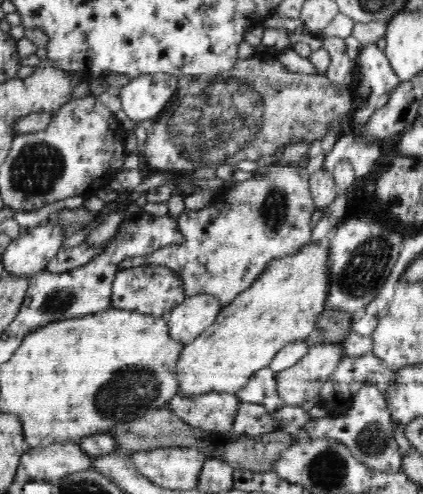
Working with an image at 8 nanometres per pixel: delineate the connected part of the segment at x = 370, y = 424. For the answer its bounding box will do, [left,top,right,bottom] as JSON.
[305,383,402,473]

